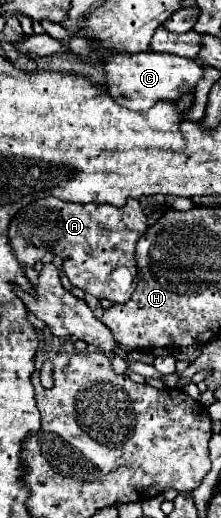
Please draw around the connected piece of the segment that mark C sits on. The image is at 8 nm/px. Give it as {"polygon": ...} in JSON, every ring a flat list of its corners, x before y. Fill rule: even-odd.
{"polygon":[[137,53,137,55,113,55,105,63,105,87,107,93,121,105,133,111,145,111,157,101,175,101,179,95,197,87,203,77,203,67,191,59,169,53]]}

